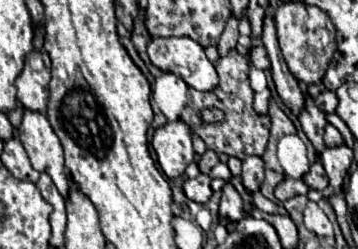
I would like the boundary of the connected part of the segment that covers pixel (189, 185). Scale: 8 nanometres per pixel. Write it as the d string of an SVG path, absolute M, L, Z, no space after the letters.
M200 173L198 177L184 181L184 193L186 193L188 199L192 199L192 201L196 201L196 203L206 203L206 201L212 197L212 187L210 187L210 183L212 183L210 175Z

